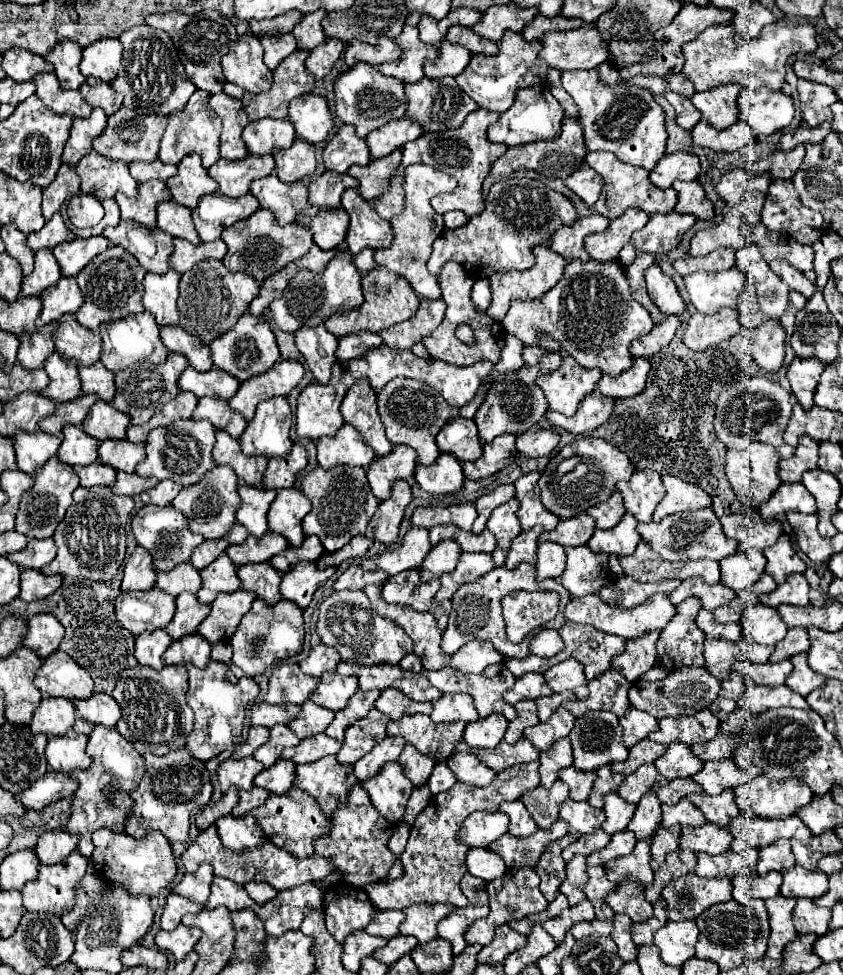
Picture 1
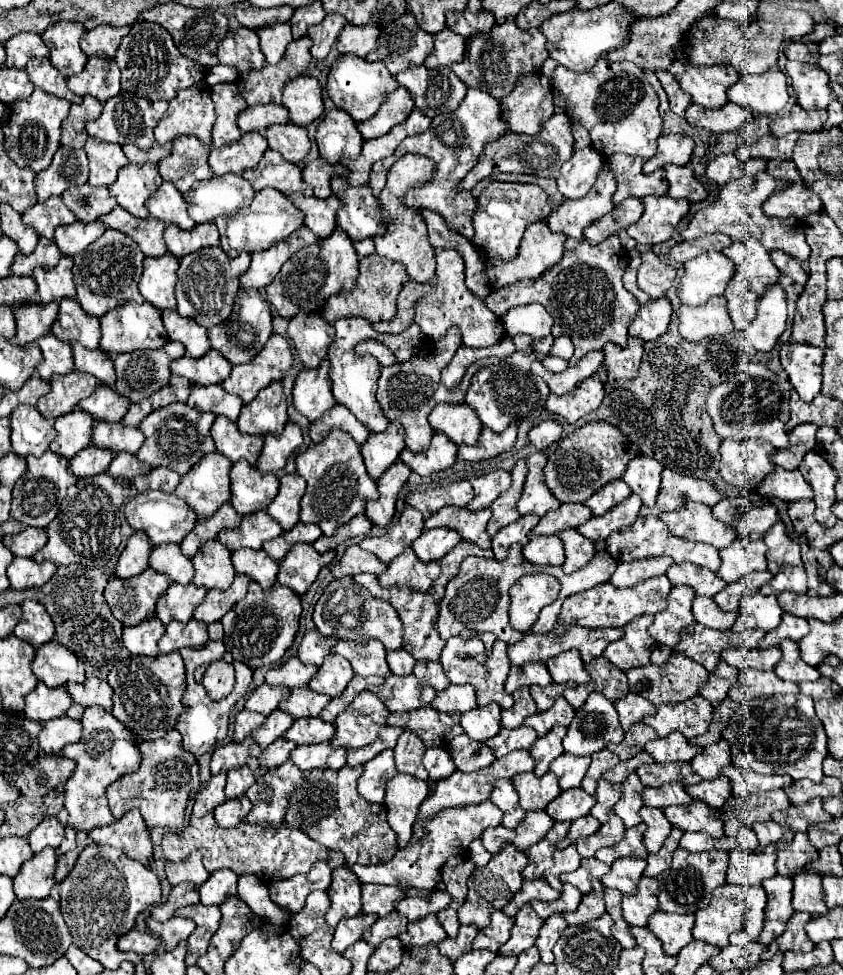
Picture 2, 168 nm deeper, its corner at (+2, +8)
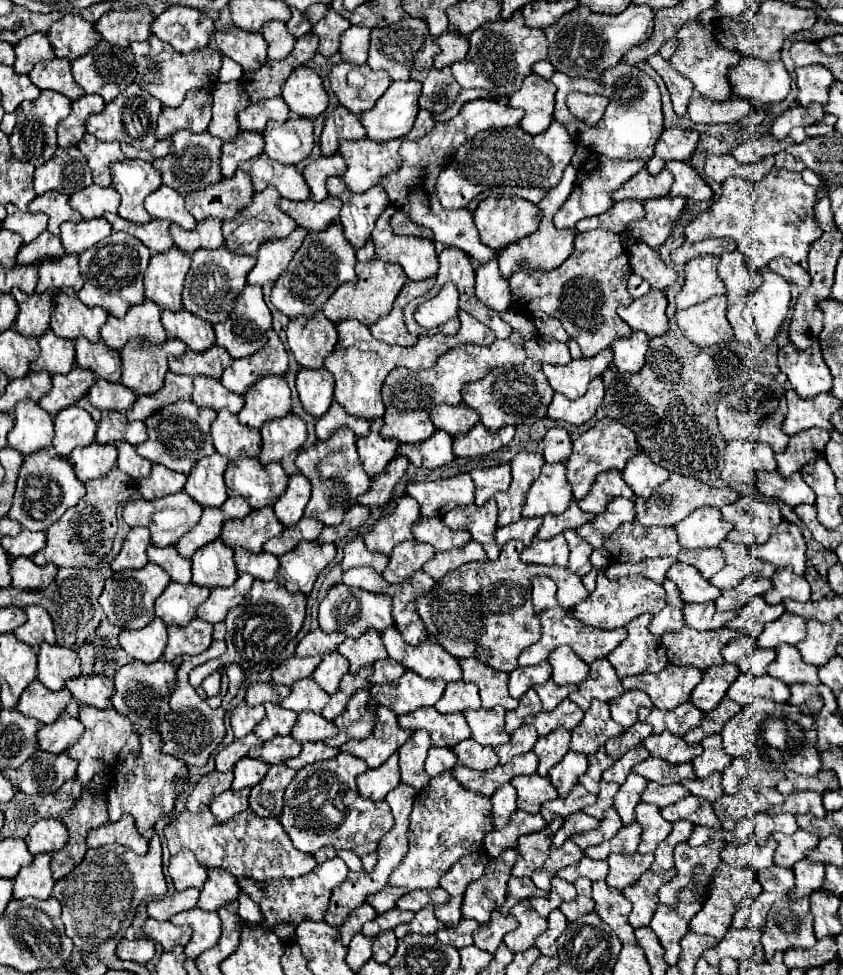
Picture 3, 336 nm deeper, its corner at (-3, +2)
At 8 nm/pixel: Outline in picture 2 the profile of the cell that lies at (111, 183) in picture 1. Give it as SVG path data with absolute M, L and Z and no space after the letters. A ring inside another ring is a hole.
M89 138L85 144L89 158L89 184L91 186L111 186L117 172L129 164L119 144L107 144L97 138Z

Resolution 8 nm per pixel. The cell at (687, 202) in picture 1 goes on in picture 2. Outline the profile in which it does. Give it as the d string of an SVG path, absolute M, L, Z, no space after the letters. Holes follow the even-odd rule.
M665 166L665 174L669 180L667 194L671 198L683 198L687 202L703 202L707 198L703 184L695 180L693 170L689 166Z

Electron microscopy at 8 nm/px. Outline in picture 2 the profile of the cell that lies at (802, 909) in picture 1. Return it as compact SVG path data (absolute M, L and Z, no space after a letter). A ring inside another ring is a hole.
M801 870L793 878L795 888L793 888L793 908L797 912L807 912L807 914L827 914L827 906L823 900L823 886L821 886L821 876L809 870Z

